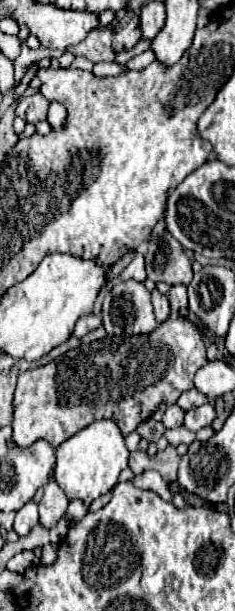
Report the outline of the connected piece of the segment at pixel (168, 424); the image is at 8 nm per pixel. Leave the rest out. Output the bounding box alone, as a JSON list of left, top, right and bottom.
[162,404,184,428]

